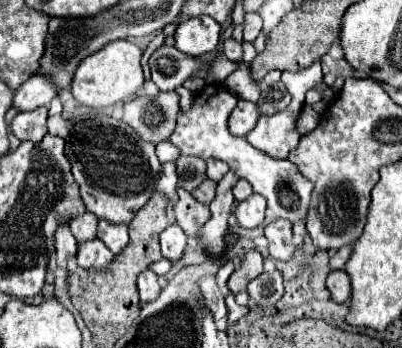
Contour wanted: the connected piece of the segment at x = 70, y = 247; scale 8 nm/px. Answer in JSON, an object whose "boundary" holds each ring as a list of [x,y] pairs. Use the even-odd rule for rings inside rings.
{"boundary":[[[67,225],[57,229],[57,233],[55,233],[55,247],[57,247],[57,261],[55,263],[59,267],[67,267],[69,259],[73,259],[75,253],[77,253],[77,241],[75,241],[75,237],[69,231]]]}

